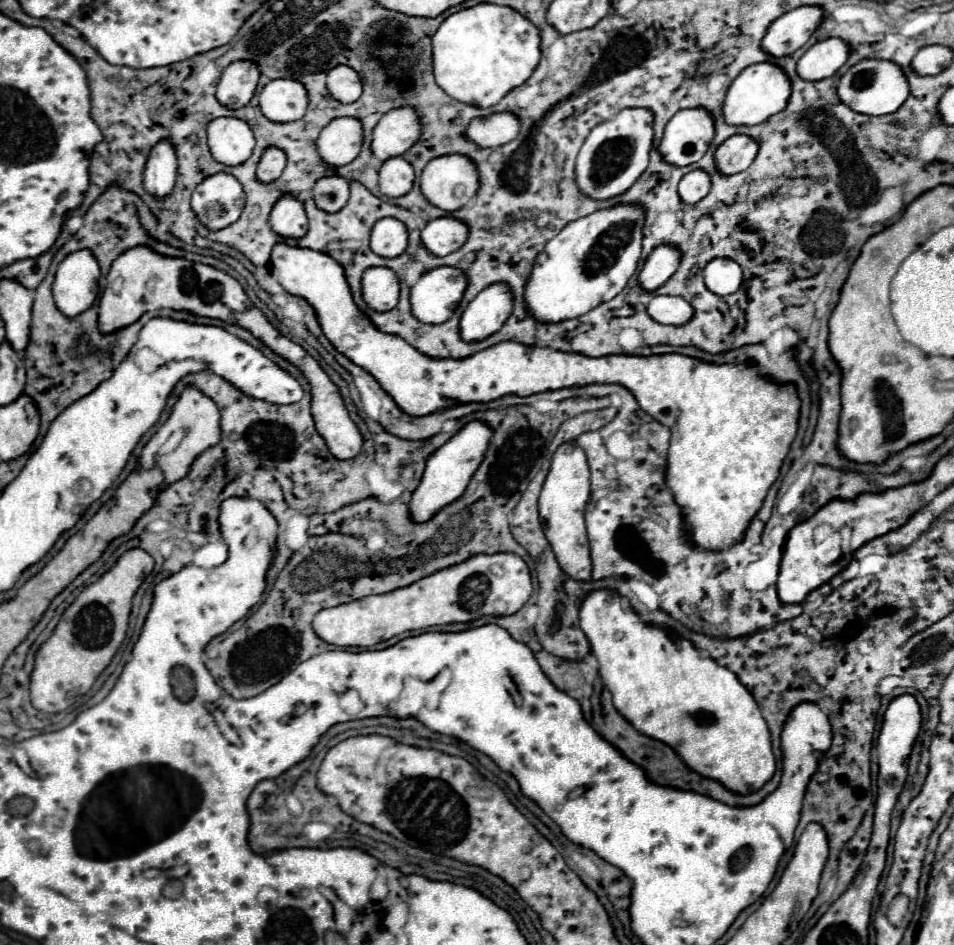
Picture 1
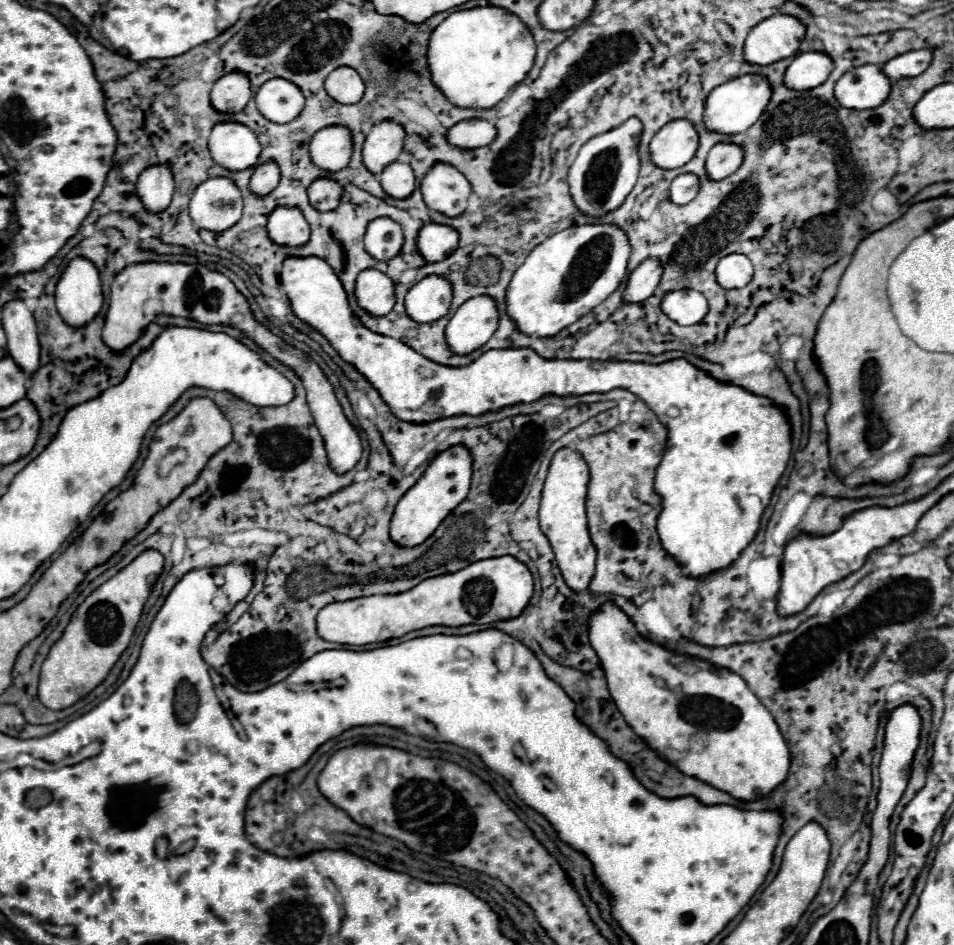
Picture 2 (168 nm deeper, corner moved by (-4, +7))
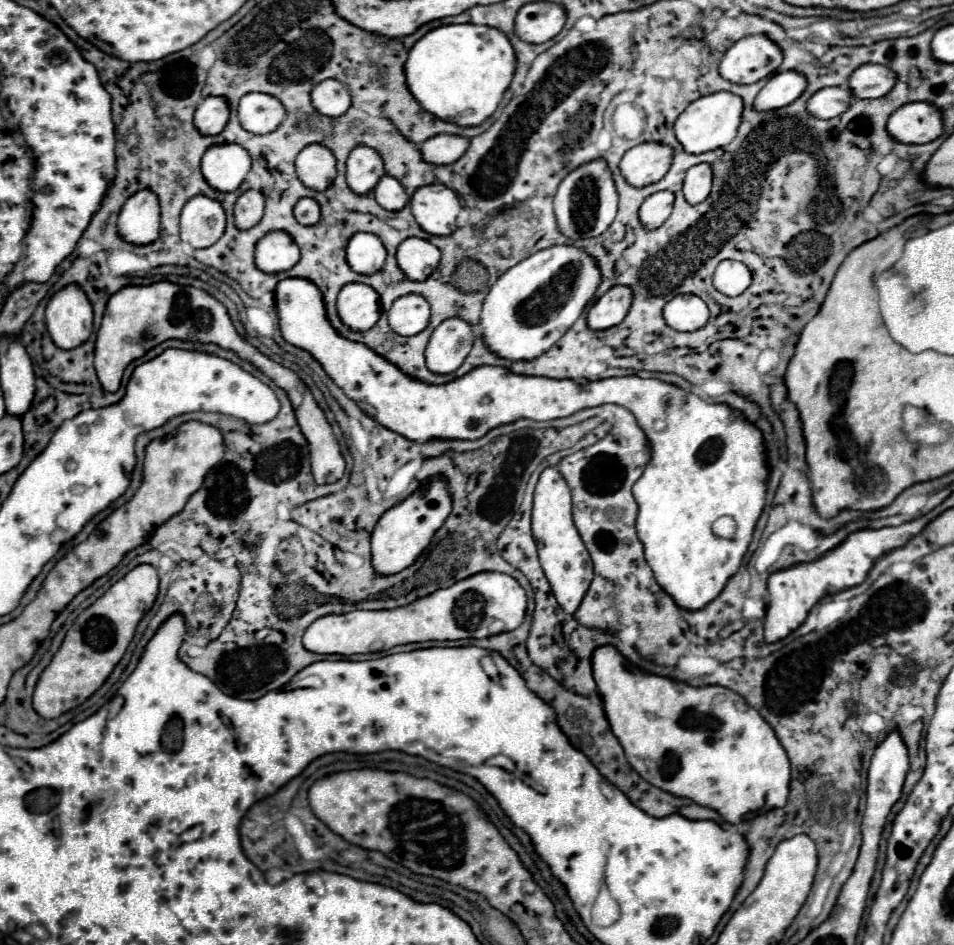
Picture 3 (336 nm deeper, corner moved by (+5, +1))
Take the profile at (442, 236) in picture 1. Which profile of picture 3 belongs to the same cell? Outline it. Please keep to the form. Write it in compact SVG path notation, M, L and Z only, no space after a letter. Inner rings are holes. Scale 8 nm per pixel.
M406 238L396 252L398 266L410 280L424 280L438 268L440 250L422 238Z

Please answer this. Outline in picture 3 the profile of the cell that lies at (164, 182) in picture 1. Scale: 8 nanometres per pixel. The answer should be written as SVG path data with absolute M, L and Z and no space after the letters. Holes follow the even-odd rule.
M152 190L132 194L118 216L118 230L126 242L150 244L160 236L160 204Z

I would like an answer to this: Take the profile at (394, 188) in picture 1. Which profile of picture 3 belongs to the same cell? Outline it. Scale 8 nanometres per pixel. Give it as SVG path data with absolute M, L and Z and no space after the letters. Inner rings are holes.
M384 174L384 176L380 178L380 182L376 184L374 196L376 196L376 202L378 202L382 208L394 210L394 212L396 212L396 210L402 210L402 208L408 204L408 196L406 196L402 184L400 184L396 178L388 176L388 174Z

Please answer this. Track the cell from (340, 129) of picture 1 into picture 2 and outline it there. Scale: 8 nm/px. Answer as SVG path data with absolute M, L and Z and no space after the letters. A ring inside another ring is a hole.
M329 126L319 130L311 144L309 154L313 164L325 172L339 172L349 164L353 152L351 132L345 126Z

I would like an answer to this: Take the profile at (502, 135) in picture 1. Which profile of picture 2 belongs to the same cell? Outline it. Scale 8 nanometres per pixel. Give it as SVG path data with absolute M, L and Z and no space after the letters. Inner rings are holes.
M463 120L455 124L453 128L449 128L445 138L449 144L457 148L473 150L473 148L481 148L493 142L495 134L497 134L495 126L487 120Z

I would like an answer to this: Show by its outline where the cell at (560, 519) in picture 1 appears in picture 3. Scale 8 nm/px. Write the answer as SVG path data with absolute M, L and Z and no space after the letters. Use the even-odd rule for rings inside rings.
M556 466L546 468L540 474L540 480L536 484L534 508L532 508L532 536L538 542L540 564L542 564L542 570L552 586L556 600L560 602L564 612L572 614L580 606L580 602L592 582L594 570L592 570L592 558L572 522L570 488Z

